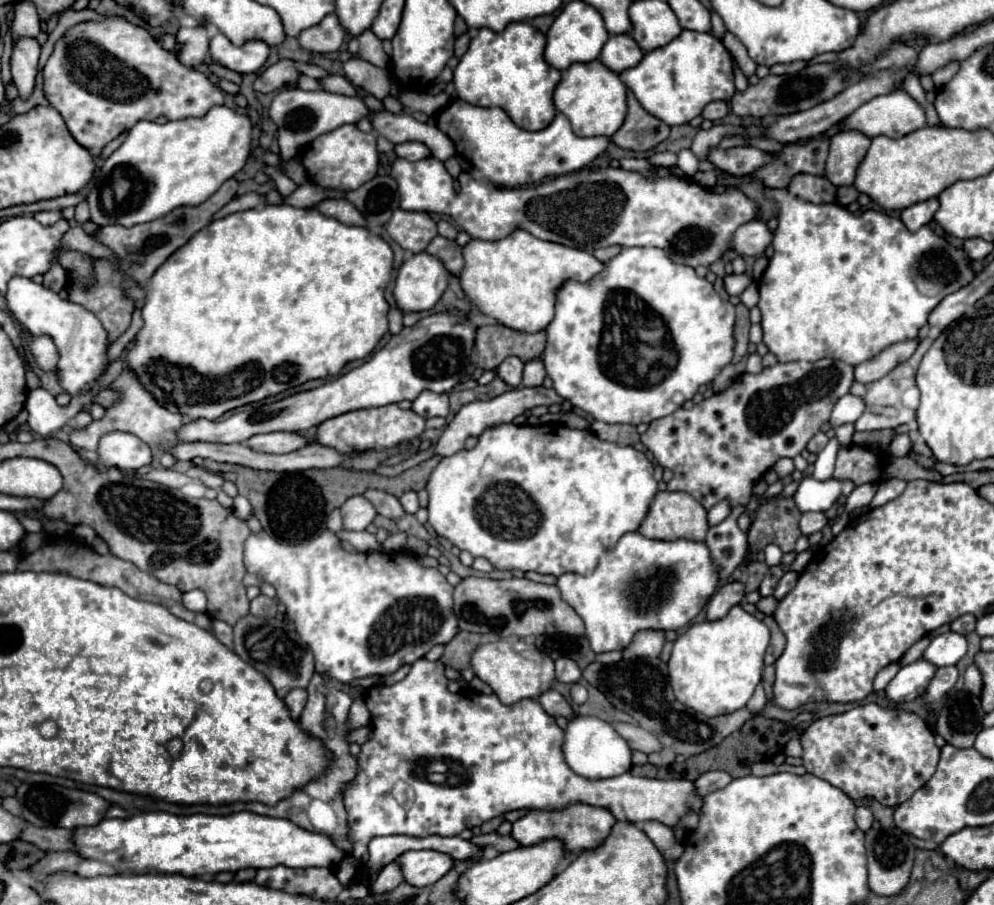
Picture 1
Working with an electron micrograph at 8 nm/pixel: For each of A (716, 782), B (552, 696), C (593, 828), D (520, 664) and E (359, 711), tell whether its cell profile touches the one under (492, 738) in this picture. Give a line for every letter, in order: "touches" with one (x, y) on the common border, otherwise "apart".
A: touches (695, 791)
B: touches (543, 709)
C: touches (575, 802)
D: touches (512, 703)
E: touches (368, 709)

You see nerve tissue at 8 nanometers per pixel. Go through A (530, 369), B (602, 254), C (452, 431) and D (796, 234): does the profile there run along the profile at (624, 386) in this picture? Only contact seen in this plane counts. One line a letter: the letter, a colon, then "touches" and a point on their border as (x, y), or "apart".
A: touches (544, 365)
B: touches (613, 256)
C: touches (559, 394)
D: apart

